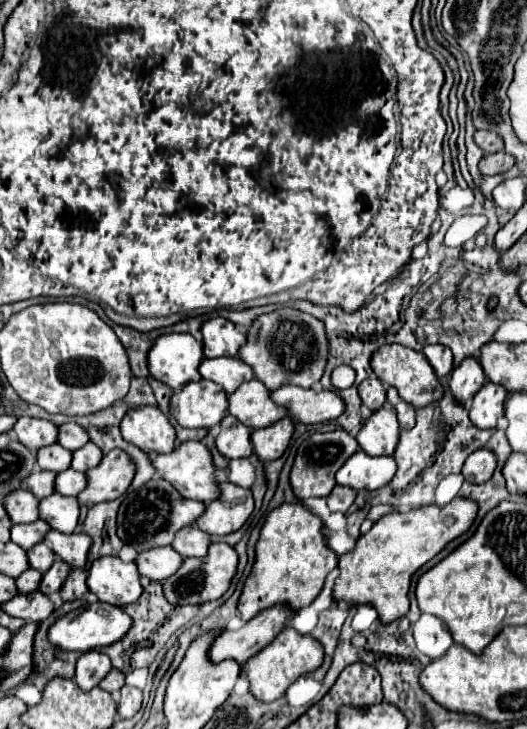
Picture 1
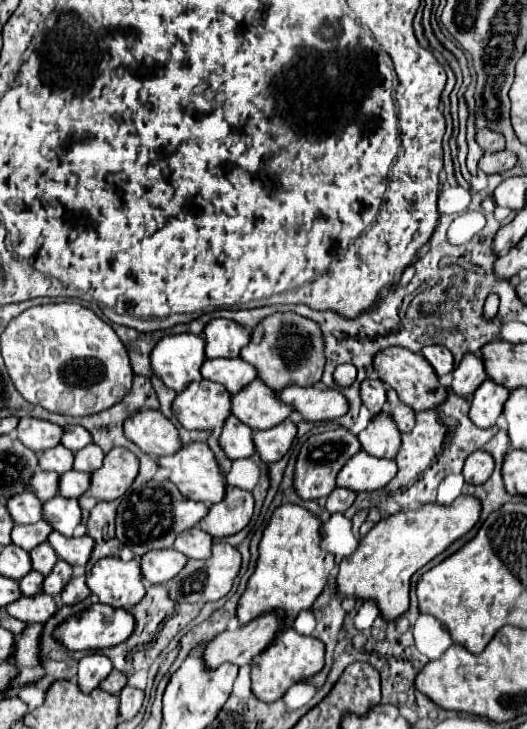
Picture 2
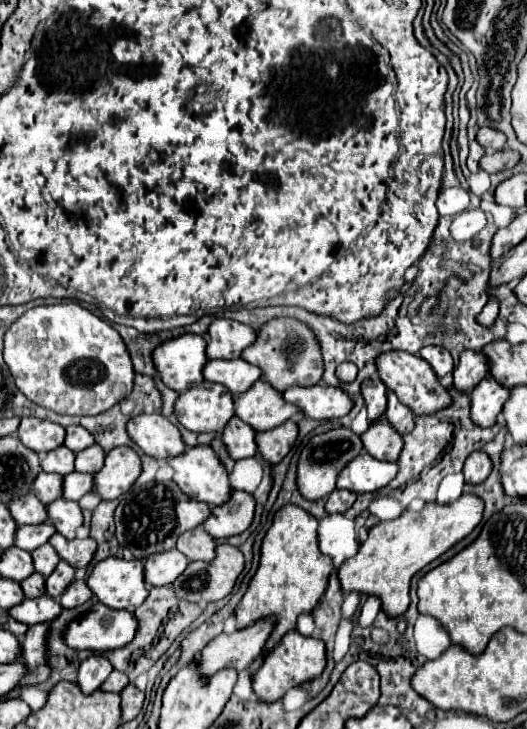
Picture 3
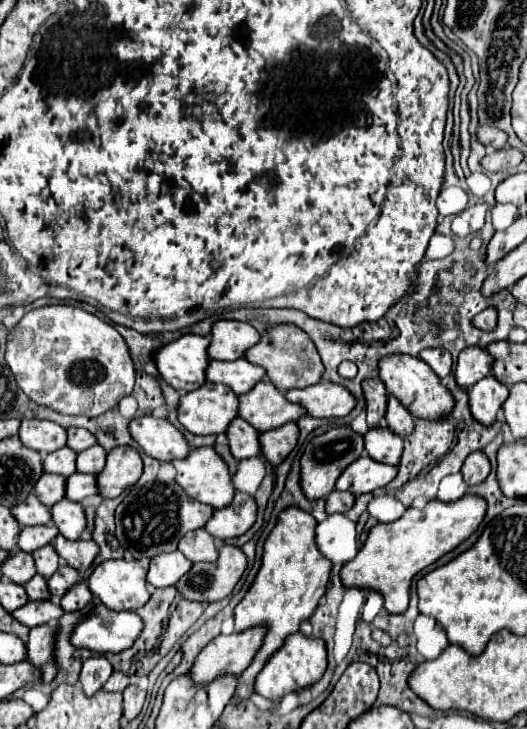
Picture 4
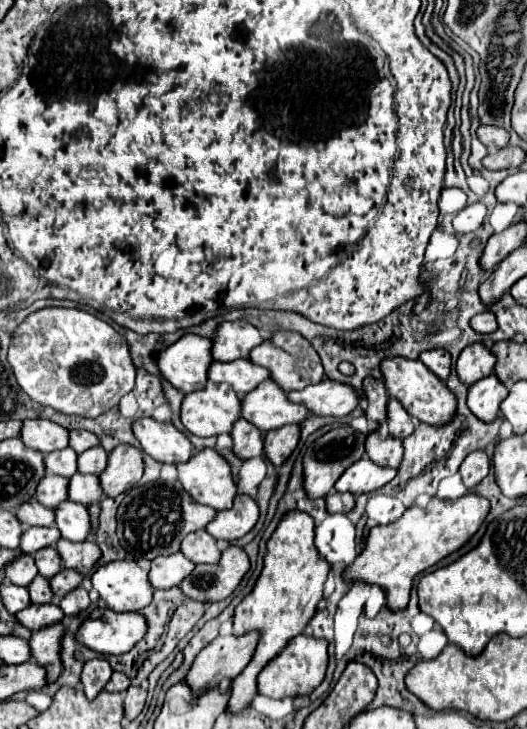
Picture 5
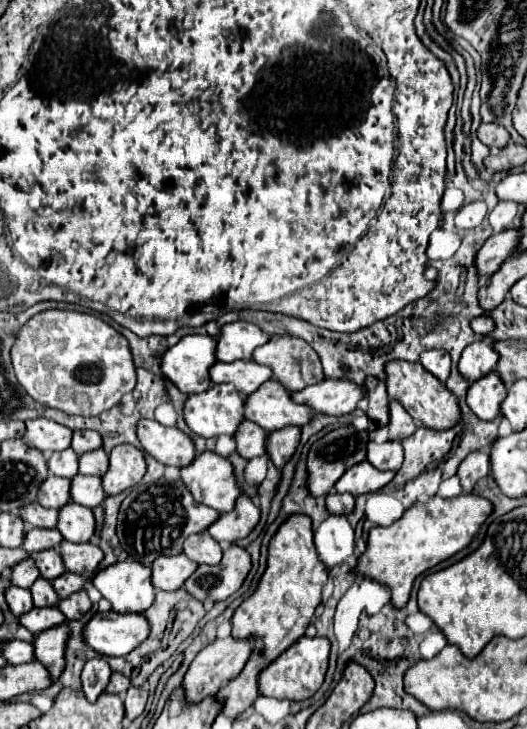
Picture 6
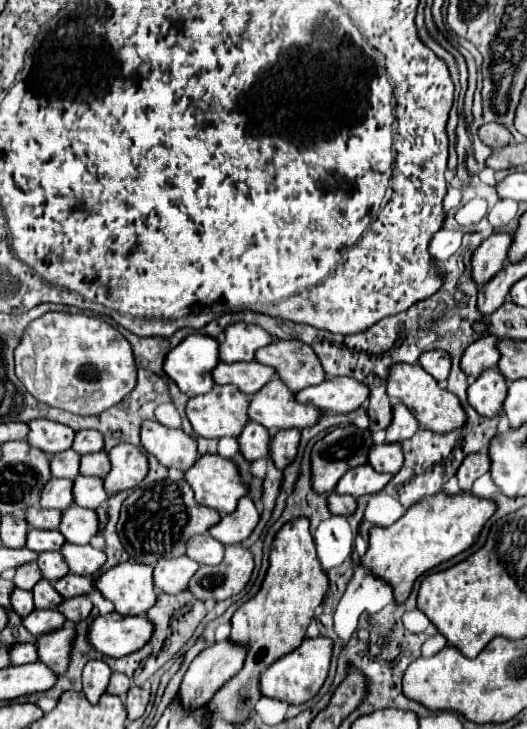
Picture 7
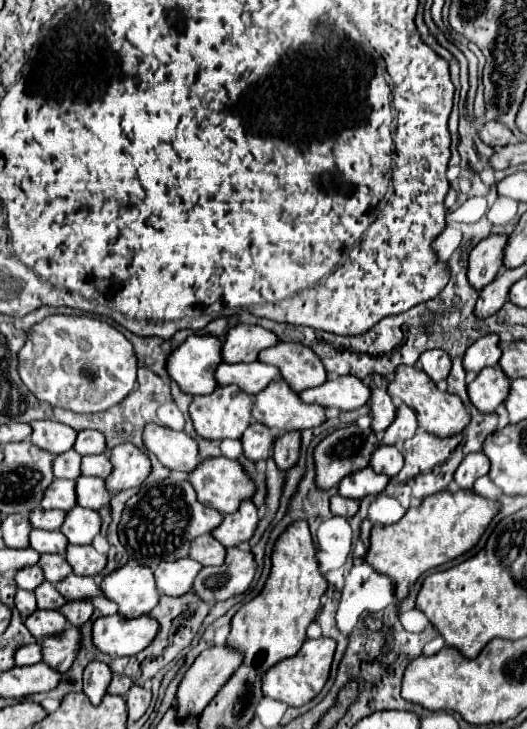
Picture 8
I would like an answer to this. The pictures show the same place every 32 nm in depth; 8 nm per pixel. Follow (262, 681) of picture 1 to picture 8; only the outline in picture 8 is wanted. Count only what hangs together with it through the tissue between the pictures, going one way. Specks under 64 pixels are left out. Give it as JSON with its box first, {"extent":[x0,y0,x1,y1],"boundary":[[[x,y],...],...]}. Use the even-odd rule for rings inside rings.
{"extent":[264,638,336,706],"boundary":[[[318,638],[318,640],[306,640],[304,646],[300,648],[300,652],[294,658],[286,658],[282,662],[278,662],[274,668],[270,668],[264,674],[264,696],[284,702],[288,706],[304,706],[308,704],[314,696],[320,694],[320,690],[324,688],[328,676],[330,676],[330,666],[334,660],[334,652],[336,652],[336,642],[330,638]]]}

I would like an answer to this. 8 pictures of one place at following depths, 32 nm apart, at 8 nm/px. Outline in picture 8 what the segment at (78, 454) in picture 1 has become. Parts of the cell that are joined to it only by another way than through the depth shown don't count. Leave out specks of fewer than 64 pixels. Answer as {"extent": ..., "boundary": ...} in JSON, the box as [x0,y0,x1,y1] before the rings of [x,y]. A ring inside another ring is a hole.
{"extent":[82,454,112,478],"boundary":[[[106,454],[98,456],[84,456],[82,458],[82,474],[84,476],[98,476],[98,478],[108,478],[112,472],[112,464]]]}

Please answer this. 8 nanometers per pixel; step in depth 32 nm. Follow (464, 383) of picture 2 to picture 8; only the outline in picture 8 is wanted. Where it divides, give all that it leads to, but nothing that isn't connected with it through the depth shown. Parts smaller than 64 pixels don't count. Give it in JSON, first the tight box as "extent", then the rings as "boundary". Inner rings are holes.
{"extent":[464,334,502,374],"boundary":[[[488,334],[488,336],[482,336],[480,340],[476,340],[476,342],[466,350],[464,368],[466,368],[468,372],[478,374],[484,366],[496,366],[498,360],[500,360],[500,354],[502,354],[498,342],[500,342],[498,334]]]}

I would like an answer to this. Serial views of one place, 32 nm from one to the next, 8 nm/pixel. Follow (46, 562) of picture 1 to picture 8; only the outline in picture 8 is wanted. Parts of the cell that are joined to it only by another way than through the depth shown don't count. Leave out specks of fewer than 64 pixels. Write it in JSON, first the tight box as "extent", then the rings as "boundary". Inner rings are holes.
{"extent":[38,554,72,584],"boundary":[[[42,554],[38,566],[44,570],[44,576],[50,584],[58,584],[62,578],[72,574],[72,566],[60,554]]]}

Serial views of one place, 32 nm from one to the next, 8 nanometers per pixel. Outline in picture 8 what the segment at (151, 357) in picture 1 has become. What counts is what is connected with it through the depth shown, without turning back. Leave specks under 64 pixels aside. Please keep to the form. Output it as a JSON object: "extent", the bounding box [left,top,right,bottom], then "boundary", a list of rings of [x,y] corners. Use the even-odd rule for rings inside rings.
{"extent":[168,334,222,394],"boundary":[[[194,334],[168,358],[168,374],[186,394],[210,394],[218,386],[214,370],[222,362],[222,342],[212,334]]]}

